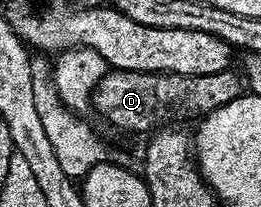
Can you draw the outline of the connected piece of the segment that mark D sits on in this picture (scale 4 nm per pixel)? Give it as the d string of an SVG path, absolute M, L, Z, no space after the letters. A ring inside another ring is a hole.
M109 69L91 92L91 107L121 131L152 132L168 124L165 123L168 119L189 119L192 115L204 117L238 99L243 94L243 79L235 71L230 69L210 75L167 75L155 71Z

